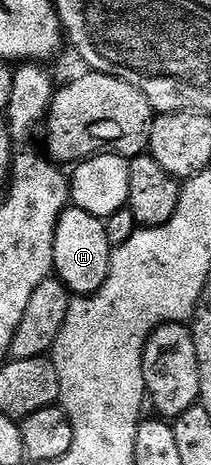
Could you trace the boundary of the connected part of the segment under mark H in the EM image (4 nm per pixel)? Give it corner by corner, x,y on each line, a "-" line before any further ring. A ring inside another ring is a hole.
72,206
65,209
56,226
53,267
58,279
74,295
93,295
102,288
110,270
113,246
107,240
104,221

